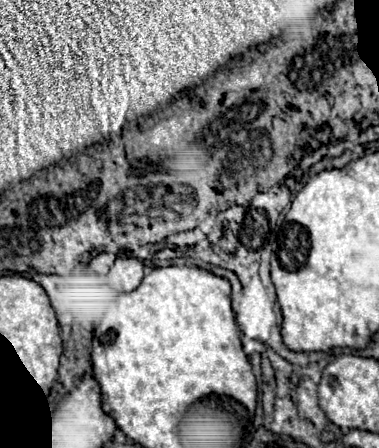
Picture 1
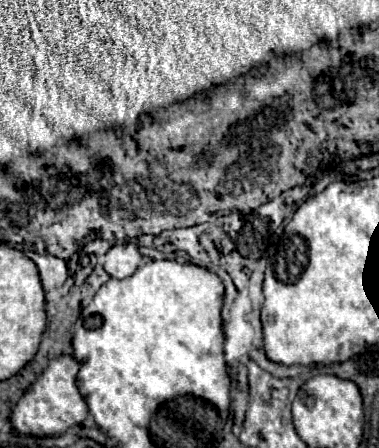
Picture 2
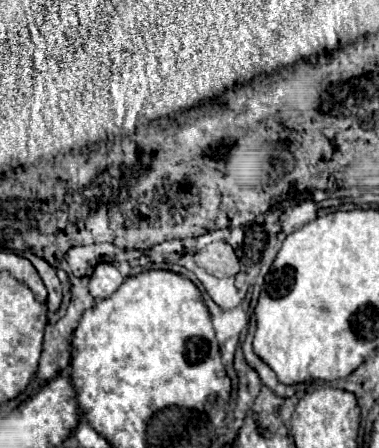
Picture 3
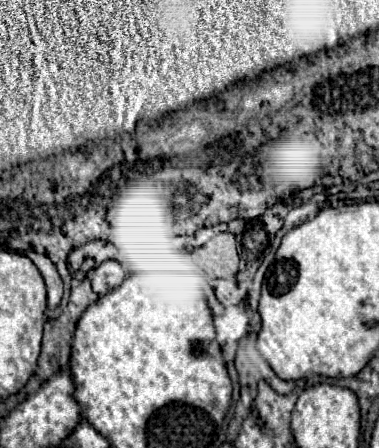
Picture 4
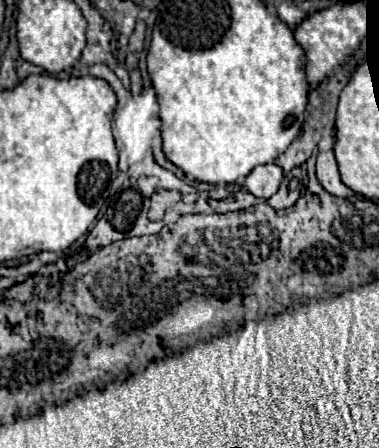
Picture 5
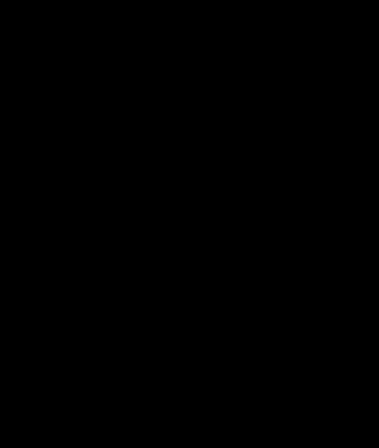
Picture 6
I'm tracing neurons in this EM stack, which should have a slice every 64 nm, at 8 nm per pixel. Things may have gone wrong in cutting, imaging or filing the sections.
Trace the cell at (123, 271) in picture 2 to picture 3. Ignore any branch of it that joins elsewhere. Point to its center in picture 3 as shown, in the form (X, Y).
(104, 282)

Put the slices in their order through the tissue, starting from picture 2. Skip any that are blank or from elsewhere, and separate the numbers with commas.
2, 1, 5, 4, 3

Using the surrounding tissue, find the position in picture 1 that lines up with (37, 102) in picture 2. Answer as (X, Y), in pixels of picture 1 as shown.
(20, 126)

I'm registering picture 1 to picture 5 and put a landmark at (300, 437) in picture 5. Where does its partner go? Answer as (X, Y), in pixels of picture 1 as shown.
(50, 29)

